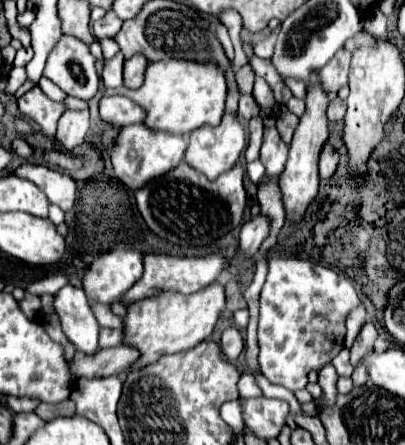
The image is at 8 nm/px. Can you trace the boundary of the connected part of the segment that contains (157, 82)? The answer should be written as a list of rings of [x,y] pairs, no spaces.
[[[159,60],[151,62],[145,70],[145,82],[141,88],[131,90],[128,88],[106,89],[104,96],[121,94],[135,100],[145,112],[147,128],[155,128],[155,132],[175,132],[175,134],[191,134],[203,124],[219,124],[227,86],[225,76],[215,64],[201,64],[191,60]]]

